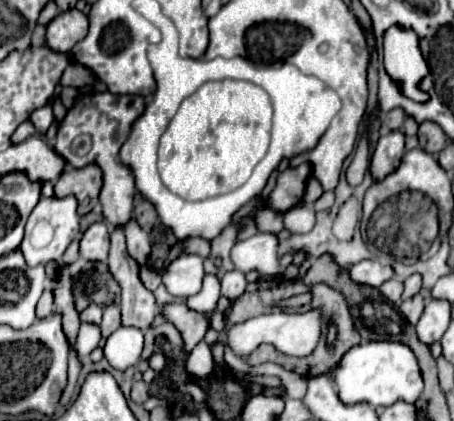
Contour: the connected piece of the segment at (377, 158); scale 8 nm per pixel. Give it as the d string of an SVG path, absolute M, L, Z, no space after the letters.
M400 130L380 136L370 162L372 178L378 182L384 180L394 170L398 170L402 156L404 156L404 134Z

